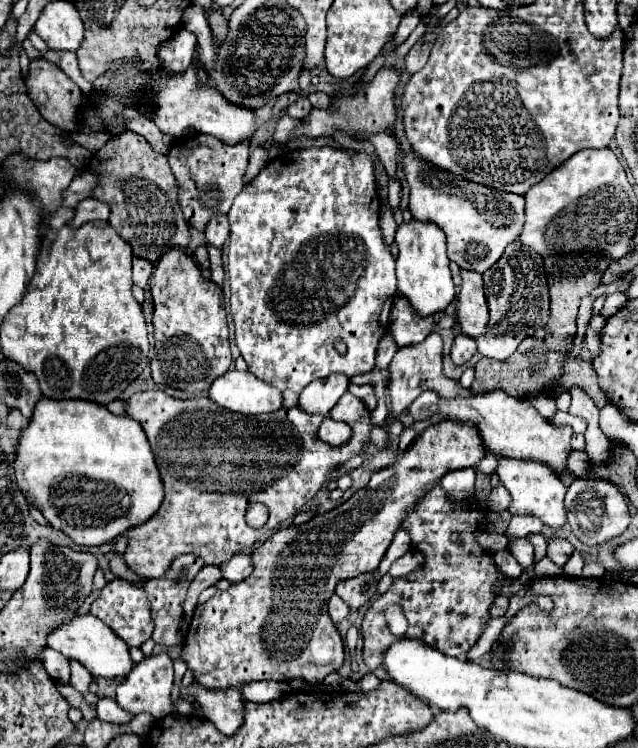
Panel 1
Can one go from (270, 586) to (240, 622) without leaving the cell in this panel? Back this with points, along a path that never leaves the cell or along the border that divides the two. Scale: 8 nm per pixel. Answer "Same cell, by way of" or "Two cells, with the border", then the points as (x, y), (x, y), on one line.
Same cell, by way of (254, 605)

